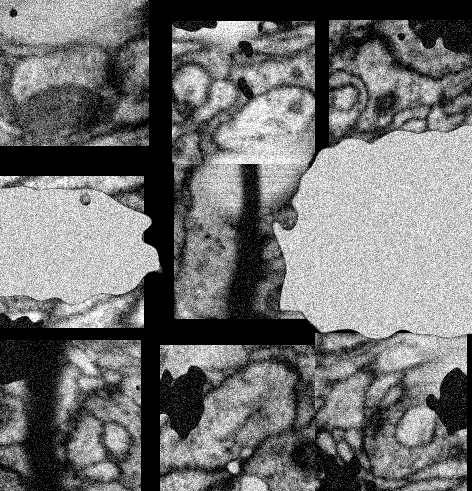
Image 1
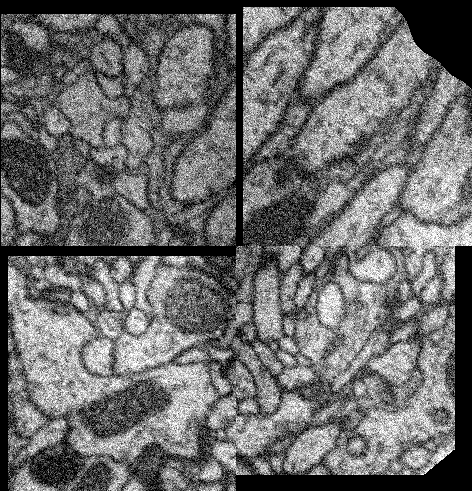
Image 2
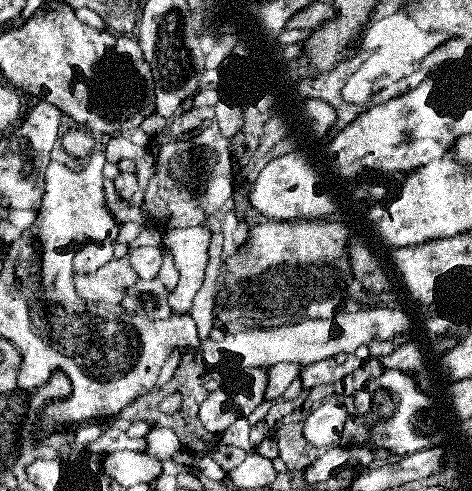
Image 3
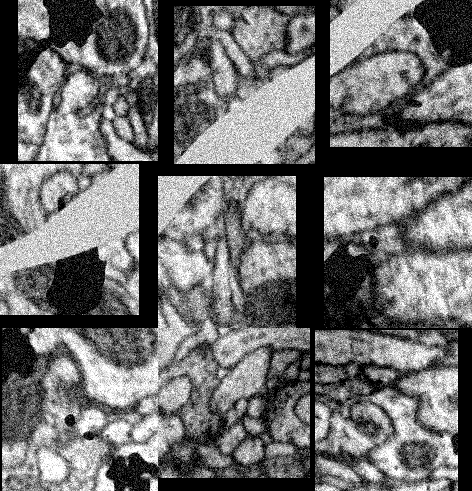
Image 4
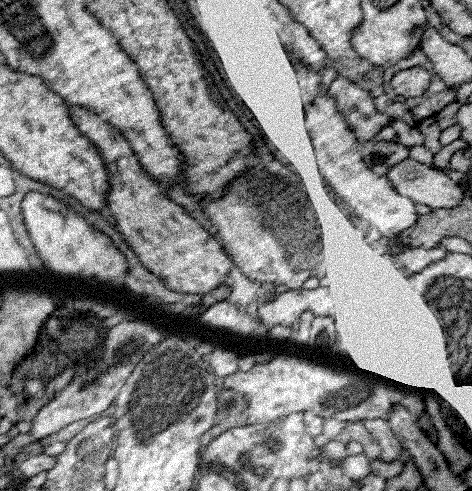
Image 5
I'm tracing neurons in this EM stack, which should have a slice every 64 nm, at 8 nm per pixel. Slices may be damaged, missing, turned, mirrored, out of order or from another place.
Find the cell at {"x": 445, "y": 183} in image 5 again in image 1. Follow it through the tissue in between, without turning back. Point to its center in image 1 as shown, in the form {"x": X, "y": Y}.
{"x": 344, "y": 410}

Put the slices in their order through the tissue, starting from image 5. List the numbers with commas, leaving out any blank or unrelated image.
5, 3, 4, 1, 2

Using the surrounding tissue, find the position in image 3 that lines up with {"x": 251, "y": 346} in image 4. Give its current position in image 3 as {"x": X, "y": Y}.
{"x": 253, "y": 355}

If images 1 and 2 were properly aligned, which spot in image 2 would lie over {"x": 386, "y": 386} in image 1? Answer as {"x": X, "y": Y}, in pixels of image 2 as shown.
{"x": 291, "y": 289}

